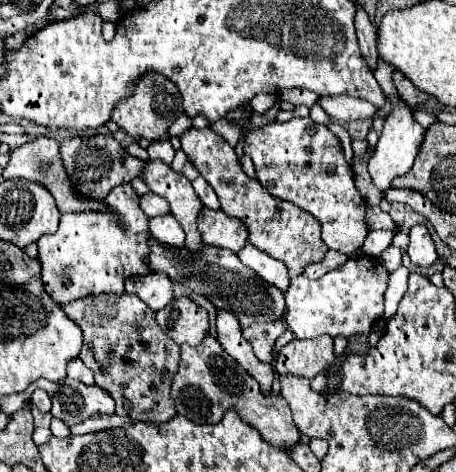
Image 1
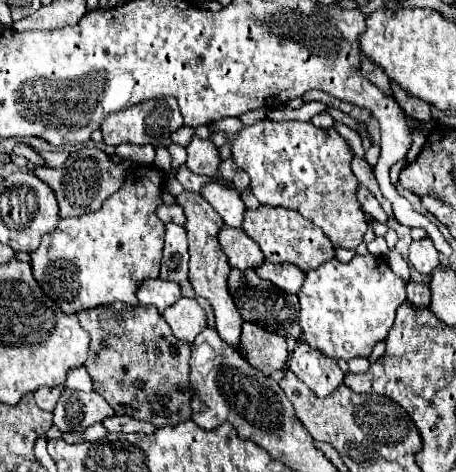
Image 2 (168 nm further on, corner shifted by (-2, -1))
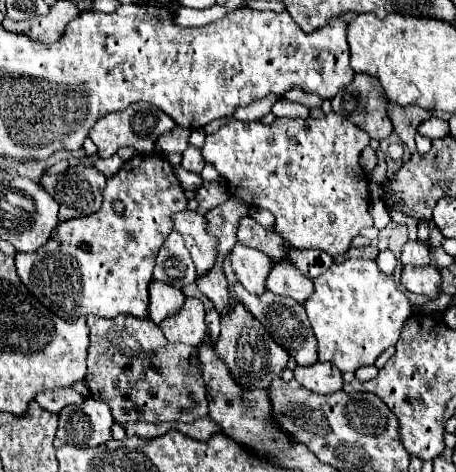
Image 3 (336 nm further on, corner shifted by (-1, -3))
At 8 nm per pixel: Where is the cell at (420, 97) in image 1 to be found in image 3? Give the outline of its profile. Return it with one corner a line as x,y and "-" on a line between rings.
387,104
387,114
391,118
393,130
399,134
399,138
403,140
403,144
407,146
409,152
415,152
415,134
417,134
417,126
421,122
425,122
431,112
419,108
419,106
397,106
397,104

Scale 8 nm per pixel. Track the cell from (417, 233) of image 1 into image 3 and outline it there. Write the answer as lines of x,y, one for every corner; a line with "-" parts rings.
407,242
399,254
399,262
403,266
407,264
413,264
413,266
427,266
431,260
429,260
429,250
425,244
421,242

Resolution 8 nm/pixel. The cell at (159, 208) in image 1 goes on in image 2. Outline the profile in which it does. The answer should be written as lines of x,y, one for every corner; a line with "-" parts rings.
160,204
156,210
156,216
166,224
166,222
174,222
174,224
184,224
186,216
184,210
178,204

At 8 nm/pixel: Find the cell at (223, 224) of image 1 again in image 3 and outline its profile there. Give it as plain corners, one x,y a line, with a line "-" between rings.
237,242
231,252
231,262
239,282
247,292
261,296
267,290
265,280
267,280
267,274
271,272
273,262
263,252
255,248
247,248

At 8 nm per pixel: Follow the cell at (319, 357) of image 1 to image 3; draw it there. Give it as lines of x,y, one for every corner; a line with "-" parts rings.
315,362
313,366
297,366
295,380
315,394
333,394
343,388
341,372
327,362

